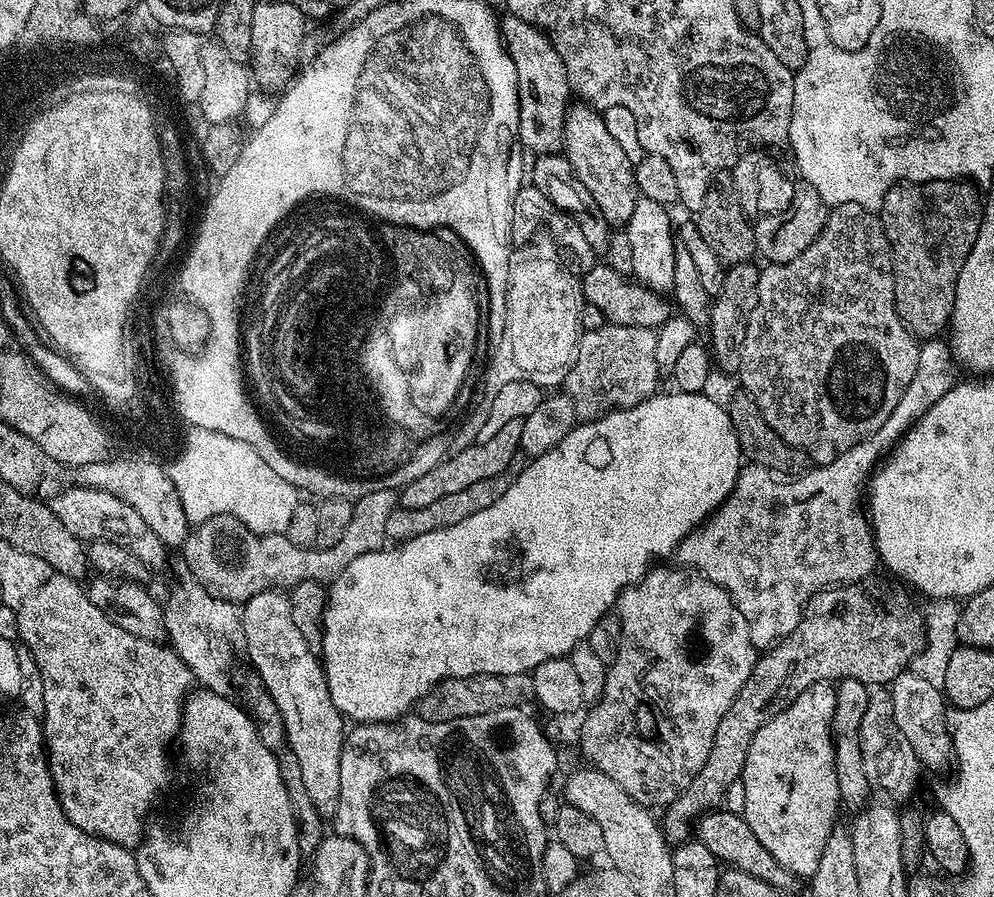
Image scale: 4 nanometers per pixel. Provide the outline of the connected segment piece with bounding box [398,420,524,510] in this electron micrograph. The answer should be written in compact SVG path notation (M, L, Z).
M523 420L506 422L506 426L502 426L502 430L498 430L498 434L494 434L494 438L481 444L469 443L469 448L464 448L461 452L456 450L445 456L442 462L438 462L438 466L434 466L434 470L426 470L426 474L422 474L422 478L414 478L414 482L399 489L399 507L418 510L446 494L466 490L466 486L471 486L473 482L482 482L482 478L494 478L498 474L509 471L513 467L512 459L520 452L523 425Z

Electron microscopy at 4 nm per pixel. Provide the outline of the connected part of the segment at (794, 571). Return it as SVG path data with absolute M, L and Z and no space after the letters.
M928 338L920 344L918 370L906 386L906 394L898 398L894 414L874 434L858 442L850 450L838 454L834 462L809 467L801 476L790 477L778 470L770 470L761 464L745 463L734 482L734 490L718 506L715 512L698 525L676 548L677 565L691 568L722 586L730 594L734 606L742 610L742 618L750 626L750 642L757 650L774 647L798 626L804 607L824 588L837 584L853 584L873 575L878 568L876 539L872 537L872 525L866 511L866 485L884 457L896 447L896 441L926 415L930 406L942 398L958 383L958 365L952 357L952 345L944 338Z

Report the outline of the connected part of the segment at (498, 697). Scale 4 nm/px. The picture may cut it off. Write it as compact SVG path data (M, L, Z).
M527 672L495 676L494 674L478 674L470 678L452 678L436 684L414 706L415 715L426 722L452 722L454 719L470 718L490 714L503 708L524 708L527 700L534 697L534 682Z

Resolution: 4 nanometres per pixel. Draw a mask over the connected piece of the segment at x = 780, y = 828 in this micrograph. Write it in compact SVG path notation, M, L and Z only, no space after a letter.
M831 683L810 686L782 714L770 718L762 730L754 734L750 750L746 754L746 766L742 777L746 800L743 818L754 830L758 842L774 854L776 861L798 878L810 878L822 862L822 850L832 829L837 827L836 815L842 812L838 774L834 774L834 746L832 745L832 719L836 690Z

